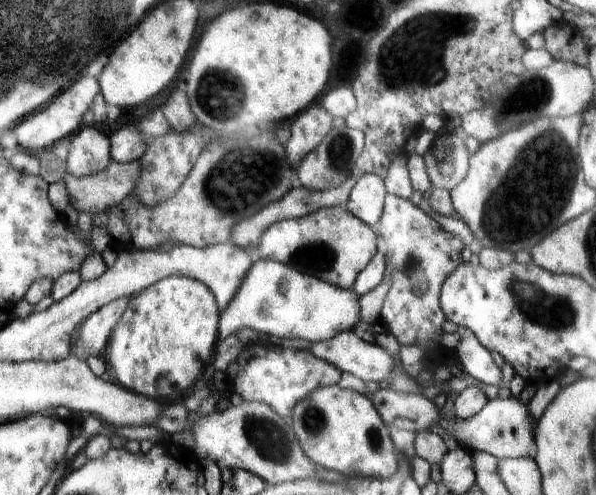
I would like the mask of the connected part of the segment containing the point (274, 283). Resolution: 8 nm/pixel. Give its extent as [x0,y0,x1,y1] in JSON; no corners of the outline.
[217,260,359,342]

